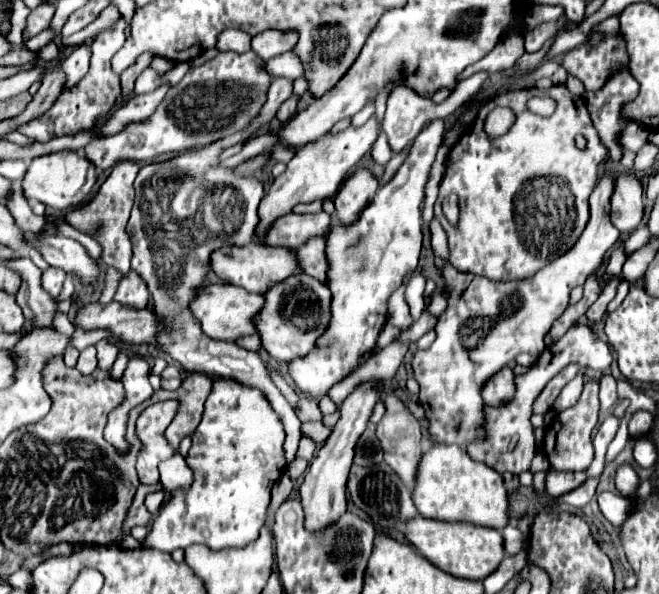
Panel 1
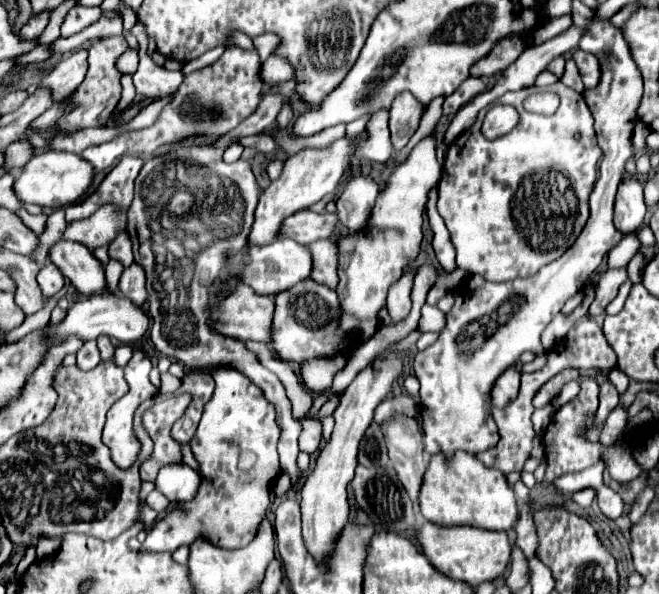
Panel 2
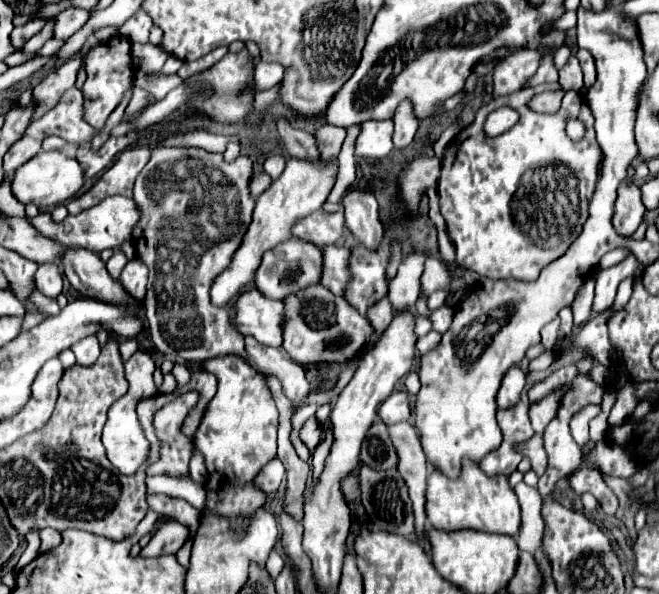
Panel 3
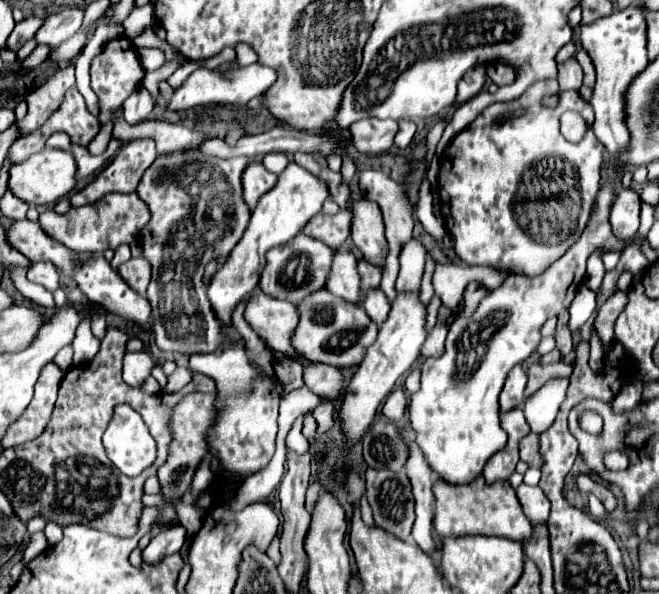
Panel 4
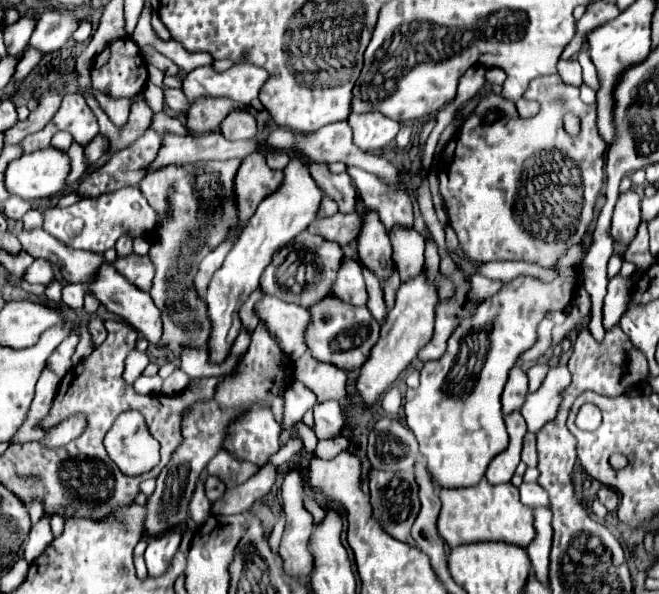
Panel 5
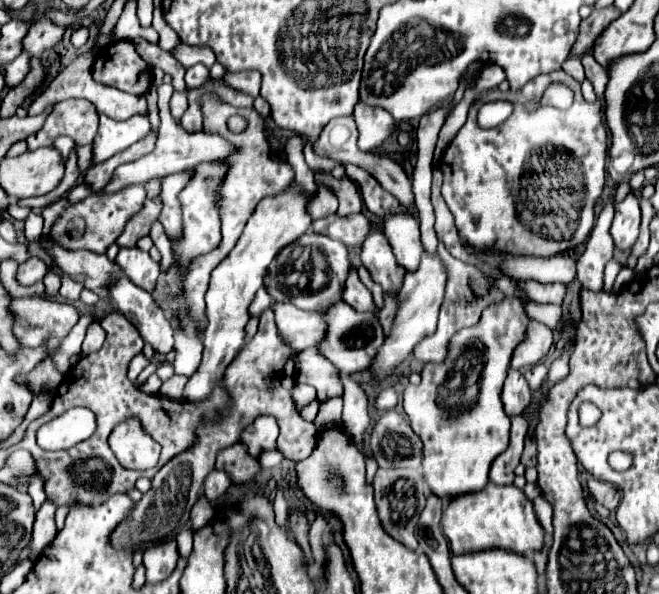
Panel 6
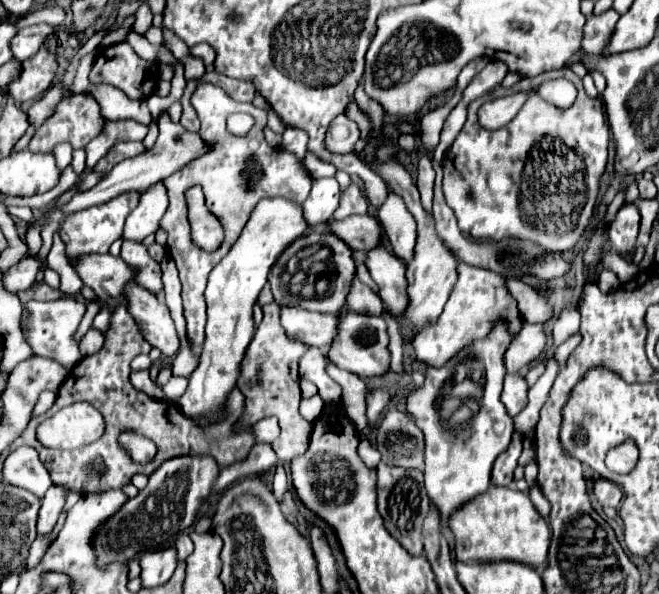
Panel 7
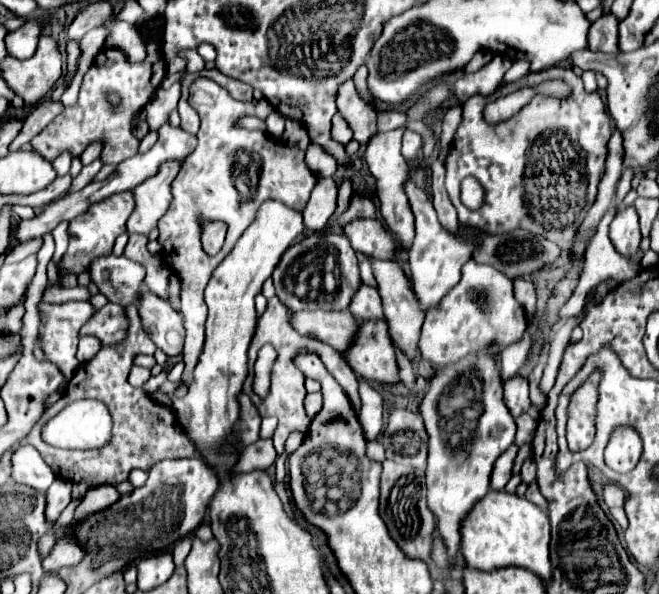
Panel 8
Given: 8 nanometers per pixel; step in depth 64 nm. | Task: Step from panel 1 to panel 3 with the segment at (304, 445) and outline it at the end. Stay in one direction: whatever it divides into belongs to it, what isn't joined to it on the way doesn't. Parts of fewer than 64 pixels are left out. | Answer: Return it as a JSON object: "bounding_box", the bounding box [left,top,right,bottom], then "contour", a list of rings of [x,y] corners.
{"bounding_box":[300,416,322,452],"contour":[[[312,416],[306,420],[306,424],[300,430],[300,440],[306,444],[306,448],[310,452],[314,452],[314,448],[320,444],[322,440],[322,424]]]}

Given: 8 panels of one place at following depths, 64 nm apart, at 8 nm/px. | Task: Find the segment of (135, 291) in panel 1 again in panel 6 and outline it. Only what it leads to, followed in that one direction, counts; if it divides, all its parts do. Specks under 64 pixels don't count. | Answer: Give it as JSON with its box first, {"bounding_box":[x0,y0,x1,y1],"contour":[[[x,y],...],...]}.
{"bounding_box":[116,248,160,292],"contour":[[[122,248],[116,256],[116,264],[122,268],[124,276],[128,276],[136,286],[148,292],[154,290],[160,266],[150,258],[148,252],[142,252],[138,248]]]}

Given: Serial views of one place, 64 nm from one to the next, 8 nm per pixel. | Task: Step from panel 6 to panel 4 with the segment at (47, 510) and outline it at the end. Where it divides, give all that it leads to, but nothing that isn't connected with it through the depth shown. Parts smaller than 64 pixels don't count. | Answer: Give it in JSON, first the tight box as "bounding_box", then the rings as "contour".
{"bounding_box":[22,532,46,564],"contour":[[[38,532],[38,534],[34,534],[32,536],[32,542],[26,546],[26,550],[24,550],[24,556],[22,556],[22,562],[26,564],[28,560],[32,560],[32,558],[36,558],[42,550],[46,548],[46,538],[44,538],[44,534],[42,532]]]}

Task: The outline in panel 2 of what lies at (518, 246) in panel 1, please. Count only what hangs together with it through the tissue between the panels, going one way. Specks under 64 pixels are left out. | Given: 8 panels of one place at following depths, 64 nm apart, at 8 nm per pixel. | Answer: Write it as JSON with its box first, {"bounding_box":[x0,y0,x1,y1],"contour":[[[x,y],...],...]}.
{"bounding_box":[436,82,602,282],"contour":[[[556,82],[546,90],[560,96],[560,108],[554,116],[530,114],[522,108],[524,98],[534,92],[542,92],[540,88],[530,86],[520,92],[508,92],[498,102],[514,106],[520,114],[520,122],[512,132],[496,140],[486,140],[480,132],[484,114],[488,112],[488,108],[484,108],[480,110],[476,122],[464,130],[446,150],[436,206],[446,228],[450,230],[458,268],[468,274],[480,274],[490,282],[508,282],[536,274],[542,266],[560,258],[574,244],[588,220],[588,196],[598,178],[598,166],[602,158],[602,150],[592,128],[594,120],[584,104],[582,94],[574,92],[562,82]]]}

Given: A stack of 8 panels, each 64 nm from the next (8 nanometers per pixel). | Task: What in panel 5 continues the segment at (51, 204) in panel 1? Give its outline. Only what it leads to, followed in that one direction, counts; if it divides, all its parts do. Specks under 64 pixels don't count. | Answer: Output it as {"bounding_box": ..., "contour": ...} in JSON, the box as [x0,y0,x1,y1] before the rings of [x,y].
{"bounding_box":[4,146,70,200],"contour":[[[50,146],[50,148],[44,148],[40,152],[22,154],[14,162],[10,162],[8,168],[6,168],[4,182],[6,182],[6,188],[8,188],[10,194],[20,196],[24,200],[36,200],[36,198],[48,198],[48,196],[62,192],[64,186],[66,186],[68,174],[70,174],[68,154]]]}

